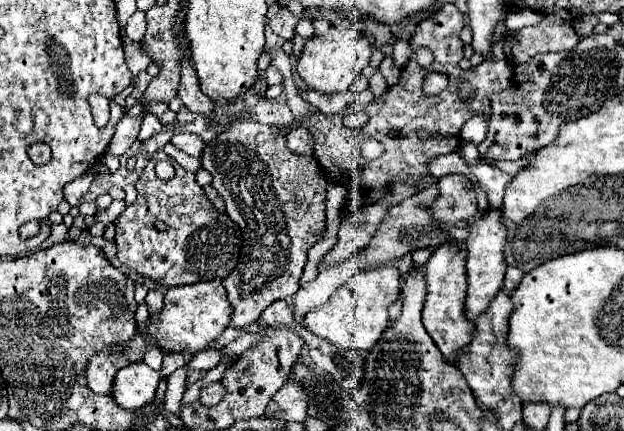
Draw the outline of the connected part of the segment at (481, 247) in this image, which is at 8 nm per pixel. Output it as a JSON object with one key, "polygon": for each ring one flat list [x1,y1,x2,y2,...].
{"polygon":[[489,207,489,211,485,215,473,219,471,235,465,241,465,247,467,247,467,285,469,285,467,301,465,301,467,303,465,305,465,315,473,325,477,325,477,319,489,309,493,297,503,287,505,269,507,269,507,263,505,263,505,257,503,257,505,235,507,235,507,231,503,229,499,209]]}

